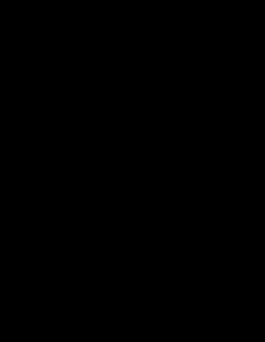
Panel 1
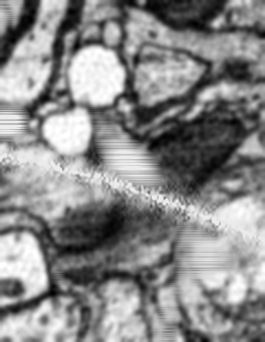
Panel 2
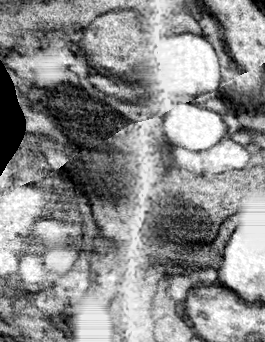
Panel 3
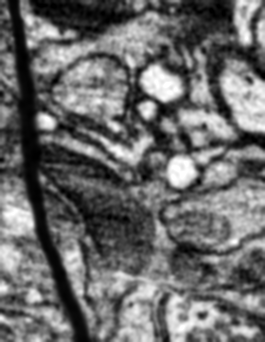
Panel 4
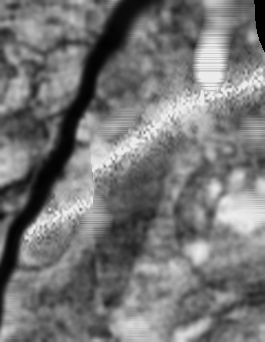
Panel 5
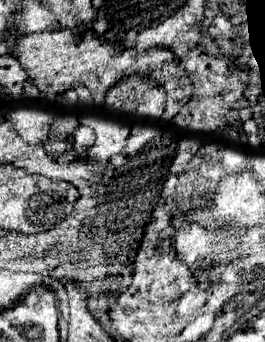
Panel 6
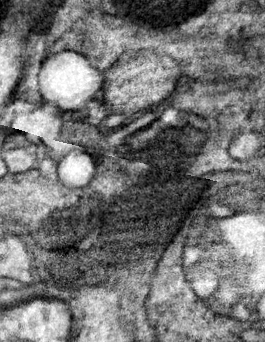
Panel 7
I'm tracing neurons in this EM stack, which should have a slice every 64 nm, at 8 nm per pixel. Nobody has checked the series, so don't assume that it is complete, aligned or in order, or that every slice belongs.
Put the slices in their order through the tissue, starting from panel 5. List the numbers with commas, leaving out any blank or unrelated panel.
5, 6, 4, 7, 2, 3

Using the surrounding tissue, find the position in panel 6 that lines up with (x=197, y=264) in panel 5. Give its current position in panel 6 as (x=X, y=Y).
(x=195, y=259)

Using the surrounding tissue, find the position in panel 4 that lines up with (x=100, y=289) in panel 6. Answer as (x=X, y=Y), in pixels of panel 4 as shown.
(x=120, y=305)

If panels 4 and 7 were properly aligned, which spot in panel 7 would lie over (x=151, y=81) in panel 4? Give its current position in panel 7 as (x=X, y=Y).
(x=79, y=78)

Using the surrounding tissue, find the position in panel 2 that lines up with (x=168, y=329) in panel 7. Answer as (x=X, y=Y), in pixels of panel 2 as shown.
(x=179, y=324)

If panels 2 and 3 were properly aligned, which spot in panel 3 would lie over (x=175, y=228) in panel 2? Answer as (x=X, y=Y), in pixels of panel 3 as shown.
(x=99, y=212)

